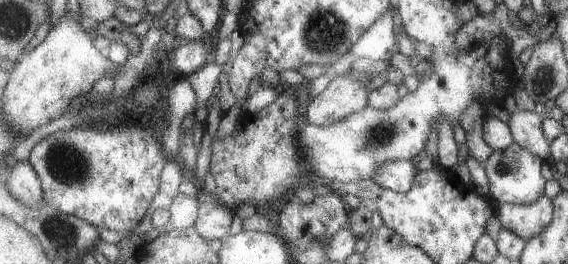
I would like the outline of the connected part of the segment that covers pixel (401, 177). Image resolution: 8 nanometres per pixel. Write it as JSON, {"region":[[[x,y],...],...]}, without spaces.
{"region":[[[400,160],[384,164],[373,179],[384,189],[408,193],[416,182],[418,171],[413,161]]]}

